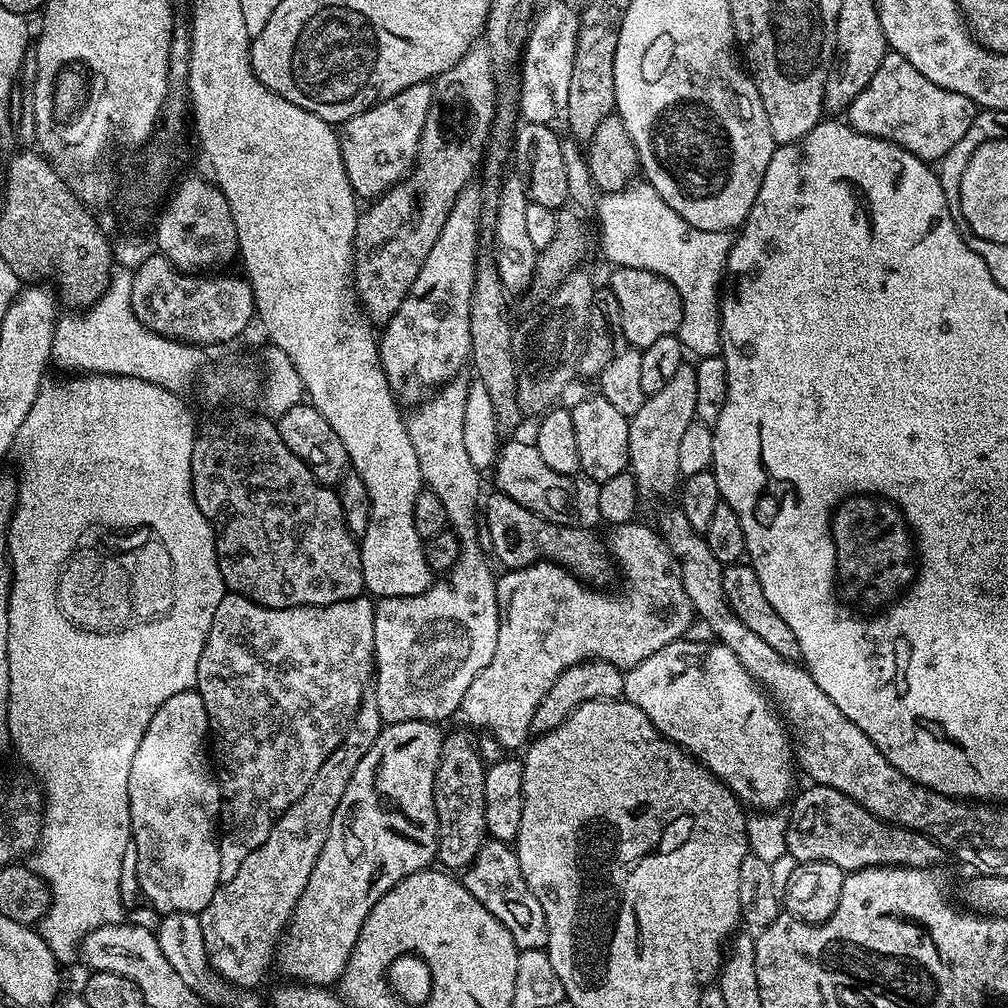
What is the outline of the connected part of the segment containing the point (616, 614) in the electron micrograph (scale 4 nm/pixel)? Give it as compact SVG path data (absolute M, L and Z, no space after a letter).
M640 523L614 524L610 528L610 552L619 571L620 568L624 571L624 589L617 596L607 596L604 590L593 590L568 569L551 562L514 568L497 579L496 595L501 599L498 646L494 646L494 658L486 662L462 698L458 713L458 720L464 723L461 725L494 734L506 750L523 749L532 732L534 710L538 710L538 702L546 698L546 690L554 686L554 678L558 678L562 670L584 660L610 662L627 670L638 666L642 658L658 654L662 646L670 646L670 642L683 640L689 635L694 609L686 594L686 586L682 584L680 564L659 531Z

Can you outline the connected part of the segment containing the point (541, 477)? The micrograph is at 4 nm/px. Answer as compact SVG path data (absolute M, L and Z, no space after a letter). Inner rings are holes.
M509 439L496 454L495 491L514 498L514 502L526 506L526 510L530 510L550 522L568 524L571 521L572 511L576 508L576 488L572 485L573 477L558 474L558 470L546 466L542 454L538 454L535 443L528 441L527 444L524 440L516 439Z

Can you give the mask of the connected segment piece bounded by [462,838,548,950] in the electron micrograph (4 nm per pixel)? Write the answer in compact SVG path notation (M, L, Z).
M485 839L478 854L463 869L462 882L506 930L510 930L510 938L514 938L517 948L542 948L548 946L548 927L546 914L542 914L542 902L534 898L530 886L526 886L526 878L522 878L522 866L518 866L515 847L502 840Z

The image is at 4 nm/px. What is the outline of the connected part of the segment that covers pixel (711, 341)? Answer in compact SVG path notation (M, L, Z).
M632 182L627 186L618 188L614 192L603 193L599 197L600 204L600 244L604 247L604 256L609 260L609 265L617 268L637 268L638 270L650 270L654 274L658 274L662 278L666 278L666 282L670 282L670 286L674 286L674 290L678 290L678 294L682 298L682 322L680 323L679 337L680 343L683 344L685 353L691 354L693 357L702 356L718 356L721 355L720 350L720 297L722 295L722 281L726 276L728 267L728 251L732 248L734 239L732 232L715 232L714 230L698 230L694 226L690 226L690 222L686 222L674 210L670 210L670 206L666 206L666 202L662 202L662 198L647 182Z

